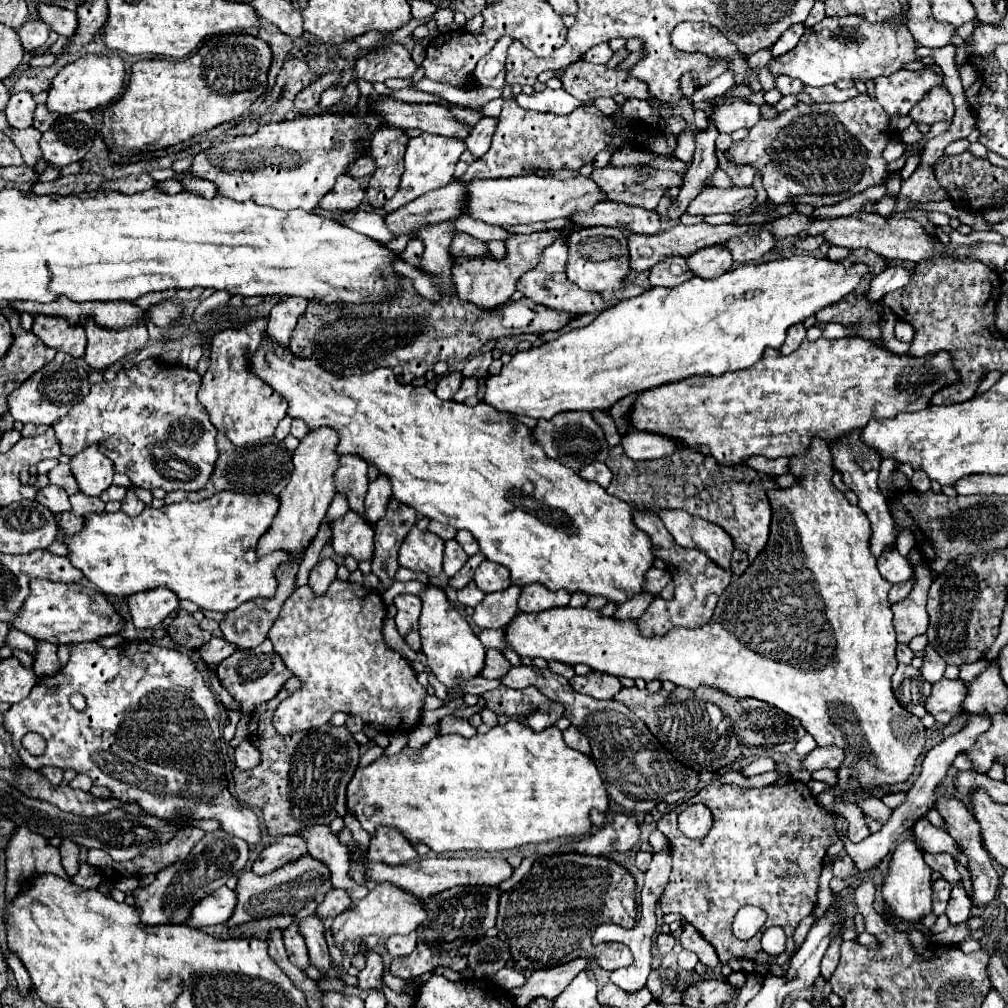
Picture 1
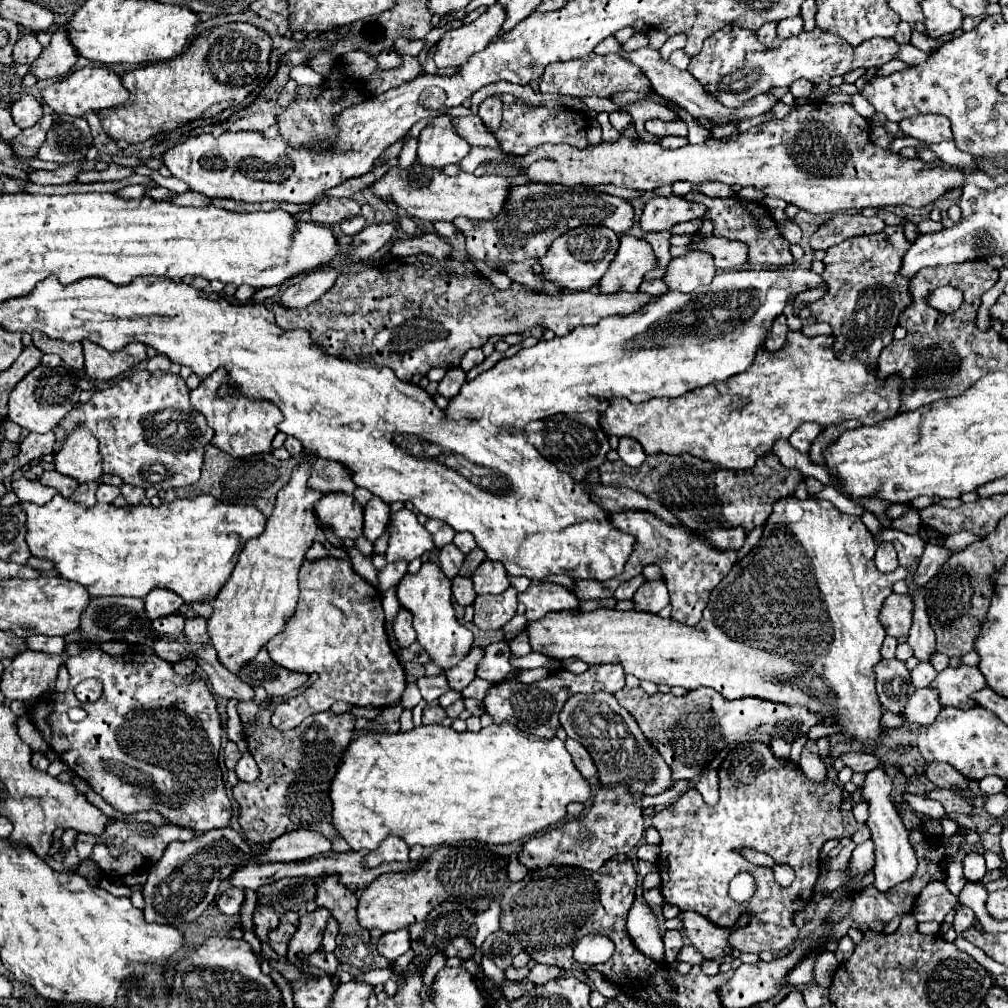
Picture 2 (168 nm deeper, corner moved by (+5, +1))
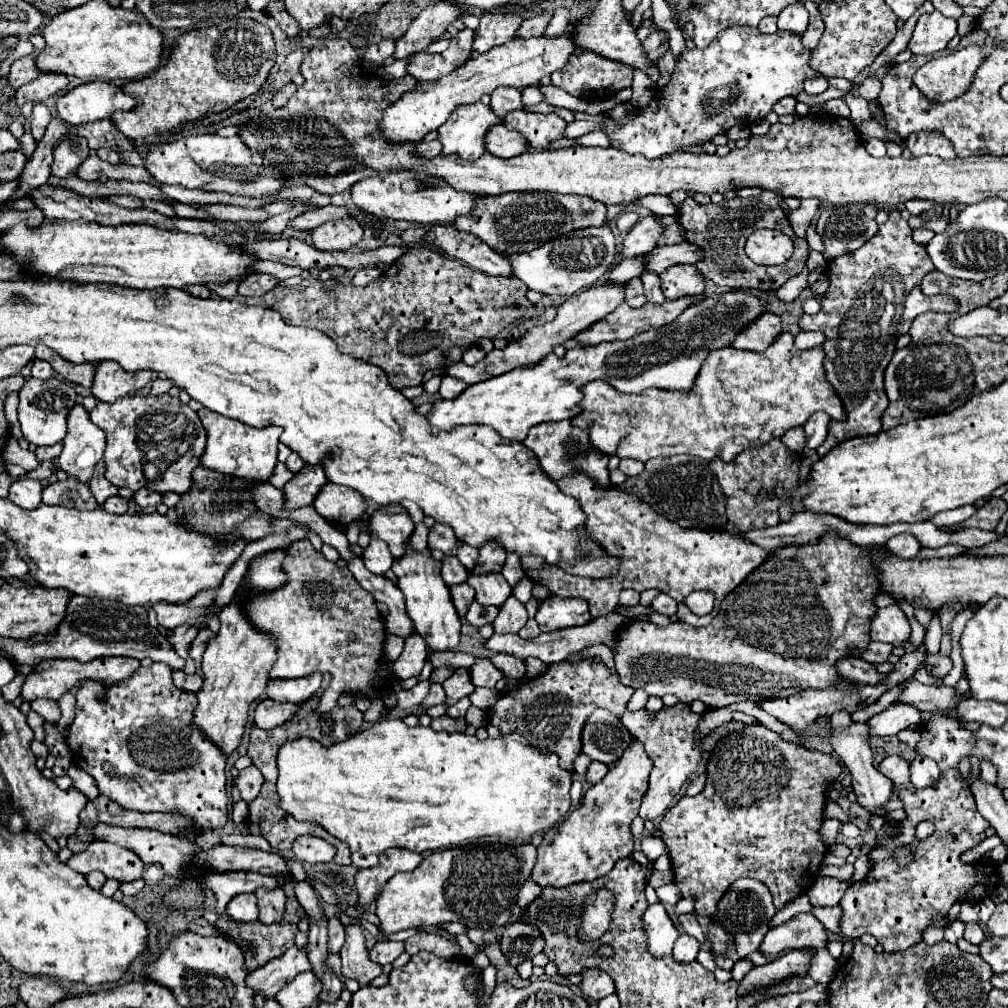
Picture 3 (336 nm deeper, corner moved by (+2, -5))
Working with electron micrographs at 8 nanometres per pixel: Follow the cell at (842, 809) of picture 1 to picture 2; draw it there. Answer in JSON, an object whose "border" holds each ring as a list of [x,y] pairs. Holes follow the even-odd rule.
{"border":[[[807,748],[801,750],[799,768],[801,768],[811,780],[825,780],[825,778],[823,778],[823,776],[827,774],[827,766],[825,766],[825,762],[823,762],[817,754],[813,754],[811,750],[807,750]]]}

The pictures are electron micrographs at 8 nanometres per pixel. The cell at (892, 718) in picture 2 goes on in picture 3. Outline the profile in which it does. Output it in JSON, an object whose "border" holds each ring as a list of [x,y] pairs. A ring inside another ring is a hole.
{"border":[[[850,724],[846,728],[838,728],[832,730],[832,748],[836,750],[836,754],[840,756],[840,760],[848,766],[850,774],[852,774],[852,786],[854,786],[854,794],[858,798],[858,804],[876,816],[886,816],[884,806],[892,800],[894,796],[894,782],[890,778],[886,778],[884,774],[880,774],[874,764],[872,764],[872,752],[870,752],[870,744],[868,744],[868,726],[866,724]]]}

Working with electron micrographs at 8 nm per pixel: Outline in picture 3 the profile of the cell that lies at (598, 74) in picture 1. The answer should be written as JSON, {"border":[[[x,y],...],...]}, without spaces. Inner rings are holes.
{"border":[[[578,50],[578,52],[574,52],[574,56],[570,56],[570,64],[566,64],[566,68],[554,72],[550,78],[552,78],[552,86],[562,88],[576,98],[588,100],[594,96],[616,96],[620,90],[632,86],[632,76],[634,76],[634,70],[626,68],[626,64],[606,60],[602,56],[596,56],[590,50]]]}

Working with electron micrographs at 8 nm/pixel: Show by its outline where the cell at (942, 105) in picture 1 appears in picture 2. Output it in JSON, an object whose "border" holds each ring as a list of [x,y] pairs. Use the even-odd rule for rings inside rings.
{"border":[[[927,114],[927,116],[915,116],[915,118],[907,118],[903,122],[899,122],[899,128],[903,134],[917,138],[925,144],[939,144],[943,140],[951,140],[951,124],[947,122],[947,118],[939,116],[939,114]]]}

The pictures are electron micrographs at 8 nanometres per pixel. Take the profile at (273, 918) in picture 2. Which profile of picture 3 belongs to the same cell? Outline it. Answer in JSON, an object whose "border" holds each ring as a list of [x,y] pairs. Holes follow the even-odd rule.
{"border":[[[280,888],[278,892],[254,892],[258,898],[258,920],[262,924],[276,924],[282,920],[284,914],[284,904],[286,904],[286,896],[284,890]]]}

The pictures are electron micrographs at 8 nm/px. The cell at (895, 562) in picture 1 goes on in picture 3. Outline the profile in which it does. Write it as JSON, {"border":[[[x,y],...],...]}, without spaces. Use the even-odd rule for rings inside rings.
{"border":[[[898,534],[898,536],[894,536],[894,538],[890,538],[886,542],[886,548],[890,550],[892,556],[908,560],[908,558],[918,556],[920,544],[918,544],[918,540],[912,534]]]}

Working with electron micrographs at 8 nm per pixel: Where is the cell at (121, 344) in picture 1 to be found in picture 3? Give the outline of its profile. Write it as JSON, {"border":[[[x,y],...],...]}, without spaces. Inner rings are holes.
{"border":[[[102,362],[102,364],[96,364],[96,376],[90,390],[98,400],[114,402],[122,396],[138,392],[150,380],[152,380],[150,370],[138,370],[132,374],[118,368],[118,364],[114,362]]]}

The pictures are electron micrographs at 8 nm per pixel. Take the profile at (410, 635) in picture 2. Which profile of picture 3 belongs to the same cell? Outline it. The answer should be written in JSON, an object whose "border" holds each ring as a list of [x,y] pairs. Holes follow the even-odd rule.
{"border":[[[412,632],[408,638],[404,638],[404,650],[402,650],[400,658],[394,660],[392,672],[398,674],[400,680],[418,676],[424,668],[426,656],[428,656],[428,648],[426,648],[422,636]]]}

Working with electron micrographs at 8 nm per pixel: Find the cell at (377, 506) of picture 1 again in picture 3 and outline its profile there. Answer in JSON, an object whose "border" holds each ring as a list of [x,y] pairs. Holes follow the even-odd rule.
{"border":[[[372,538],[368,548],[364,548],[362,560],[364,560],[364,566],[374,574],[384,574],[394,564],[394,558],[390,556],[388,544],[378,538]]]}

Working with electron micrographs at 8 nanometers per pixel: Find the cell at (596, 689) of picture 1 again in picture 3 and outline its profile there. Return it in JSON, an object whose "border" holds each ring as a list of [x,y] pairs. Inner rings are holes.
{"border":[[[592,658],[578,664],[564,662],[554,664],[544,674],[520,684],[510,692],[504,692],[488,710],[488,720],[502,734],[518,732],[532,746],[558,754],[562,768],[572,770],[572,762],[580,752],[580,732],[586,716],[594,708],[606,708],[614,712],[616,718],[620,718],[632,694],[634,690],[630,686],[624,686],[620,682],[620,676],[616,672],[610,672],[610,668],[602,662],[596,664],[592,662]]]}

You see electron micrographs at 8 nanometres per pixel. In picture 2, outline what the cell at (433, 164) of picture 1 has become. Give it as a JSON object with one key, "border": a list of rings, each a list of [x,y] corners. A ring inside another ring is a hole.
{"border":[[[443,114],[433,118],[419,134],[417,158],[425,166],[443,168],[447,164],[457,164],[469,154],[471,146],[455,132],[455,118]]]}

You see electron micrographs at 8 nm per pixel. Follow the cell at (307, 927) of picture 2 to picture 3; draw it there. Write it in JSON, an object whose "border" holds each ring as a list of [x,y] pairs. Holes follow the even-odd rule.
{"border":[[[296,944],[292,948],[288,948],[288,952],[280,958],[270,960],[268,964],[264,964],[262,968],[250,972],[248,976],[248,984],[252,984],[252,988],[256,992],[266,994],[266,998],[274,996],[282,986],[288,984],[288,980],[294,980],[294,976],[298,976],[300,972],[312,970],[312,964],[306,956],[306,948],[298,948]]]}

